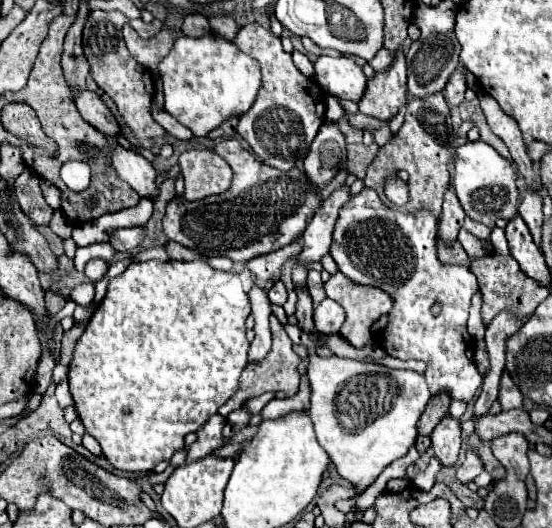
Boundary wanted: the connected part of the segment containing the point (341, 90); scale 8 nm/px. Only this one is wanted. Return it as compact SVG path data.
M318 57L314 63L316 81L328 91L342 99L350 99L358 103L366 91L366 75L354 63L354 59L340 57Z

